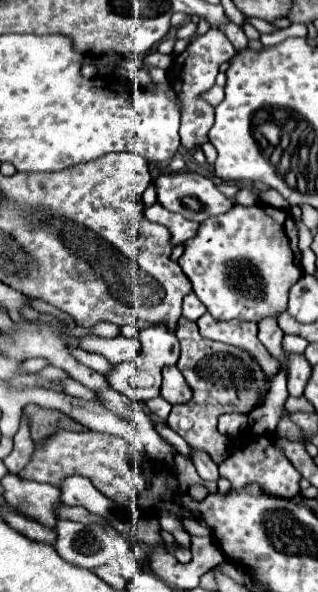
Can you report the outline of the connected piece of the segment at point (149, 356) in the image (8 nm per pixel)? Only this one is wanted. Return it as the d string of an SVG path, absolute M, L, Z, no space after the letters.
M147 327L147 329L139 331L139 341L141 341L139 357L135 357L133 361L127 361L127 363L119 363L111 371L111 375L107 375L107 381L115 391L125 393L127 397L131 397L135 401L143 401L143 399L151 399L151 397L159 395L161 371L167 365L177 365L179 351L181 351L177 337L169 331L165 331L165 327Z

